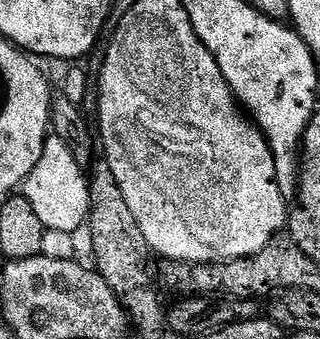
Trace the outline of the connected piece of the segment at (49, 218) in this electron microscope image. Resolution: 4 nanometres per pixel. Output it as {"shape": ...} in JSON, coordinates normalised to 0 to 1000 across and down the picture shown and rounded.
{"shape":[[[153,401],[141,410],[134,460],[97,507],[72,552],[72,578],[109,614],[109,637],[134,649],[144,678],[228,690],[269,664],[278,637],[278,525],[269,504],[234,484],[222,437],[194,407]]]}

